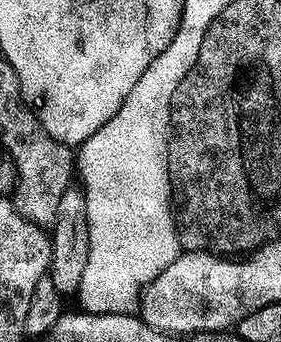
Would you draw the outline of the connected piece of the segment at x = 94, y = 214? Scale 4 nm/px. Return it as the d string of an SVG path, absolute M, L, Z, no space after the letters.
M172 95L165 98L129 98L122 100L122 108L94 132L78 148L78 176L84 180L82 189L86 196L86 216L90 228L90 260L86 260L86 272L82 272L82 282L78 291L79 309L90 314L130 314L141 305L142 295L153 280L181 254L182 247L176 235L176 220L172 216L172 185L168 183L168 132L172 129L170 108Z

